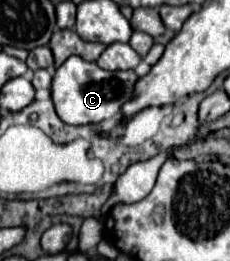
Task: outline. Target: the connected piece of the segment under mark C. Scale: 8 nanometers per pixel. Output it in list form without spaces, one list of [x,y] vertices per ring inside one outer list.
[[[73,55],[55,71],[51,97],[61,121],[67,125],[91,125],[119,113],[121,105],[135,97],[137,81],[139,75],[135,71],[103,71],[97,63],[89,63]]]

